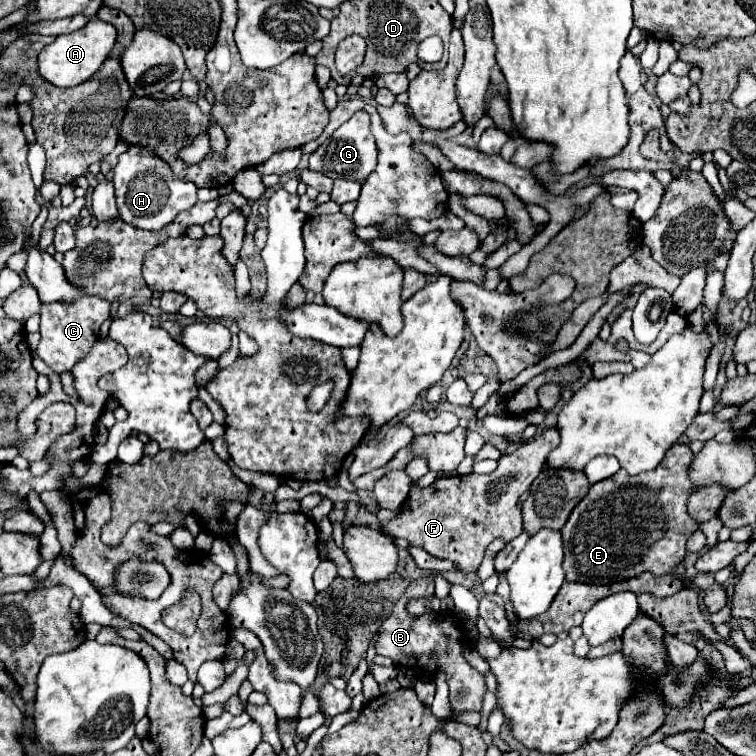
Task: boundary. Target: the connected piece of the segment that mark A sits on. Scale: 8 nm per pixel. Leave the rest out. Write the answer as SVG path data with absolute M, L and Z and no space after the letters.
M94 18L80 32L56 36L56 40L48 44L38 56L38 74L54 86L62 86L62 88L76 86L88 80L102 66L102 62L106 60L108 52L114 46L114 40L116 40L116 28L108 22L100 22Z

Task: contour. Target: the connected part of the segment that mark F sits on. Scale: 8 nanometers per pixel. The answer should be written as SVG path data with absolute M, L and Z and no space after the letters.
M548 428L534 440L522 444L516 452L504 454L492 474L472 472L468 476L438 478L428 488L412 486L408 494L410 498L402 506L402 514L384 524L384 532L420 546L436 558L450 560L460 572L476 572L484 558L486 546L494 538L504 538L510 542L522 532L518 498L542 472L546 456L558 446L558 440L558 430Z

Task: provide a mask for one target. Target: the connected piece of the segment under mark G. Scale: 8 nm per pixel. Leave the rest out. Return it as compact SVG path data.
M356 112L348 122L344 122L316 152L310 154L310 168L326 174L332 180L356 180L360 184L366 182L366 176L376 168L376 144L370 132L370 118L366 112Z

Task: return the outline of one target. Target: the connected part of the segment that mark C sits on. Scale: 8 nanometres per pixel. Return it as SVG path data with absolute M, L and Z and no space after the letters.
M82 296L74 304L42 304L40 312L40 344L36 356L40 356L54 372L68 372L82 356L90 352L100 336L100 326L110 318L110 302L100 296Z

